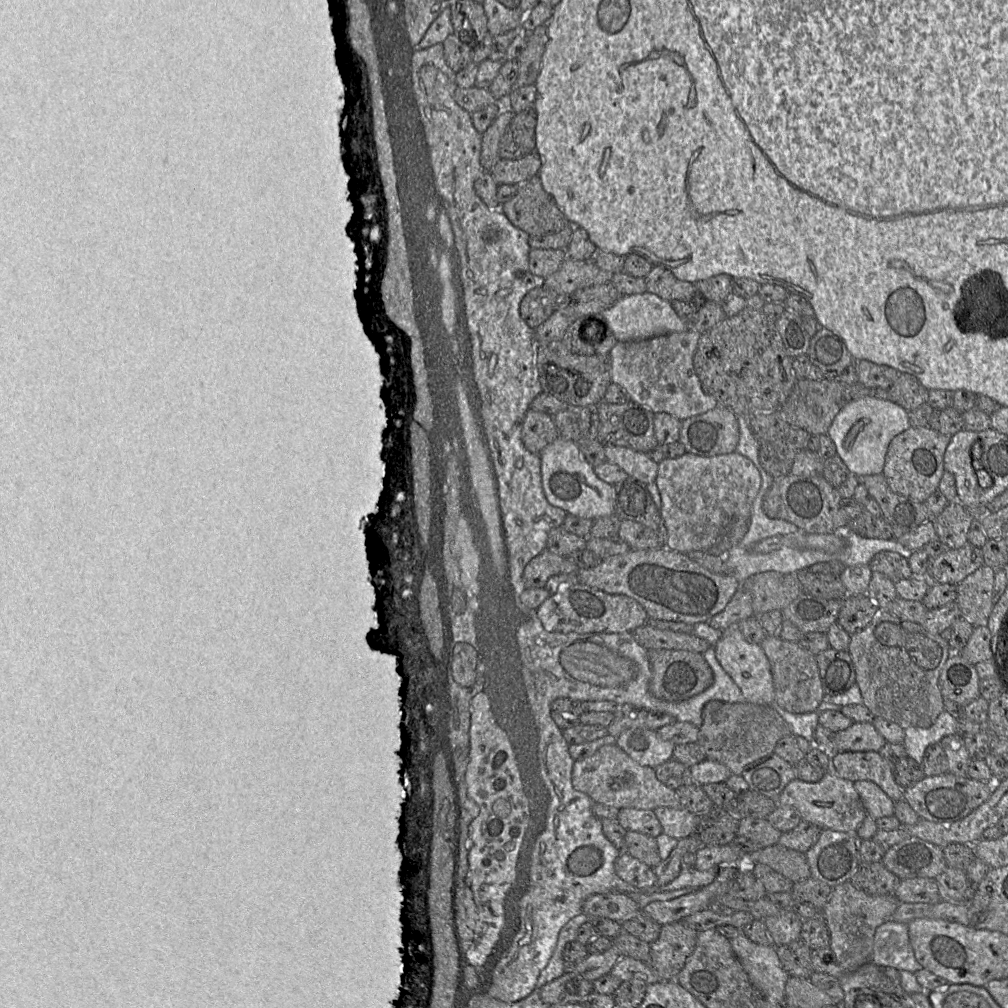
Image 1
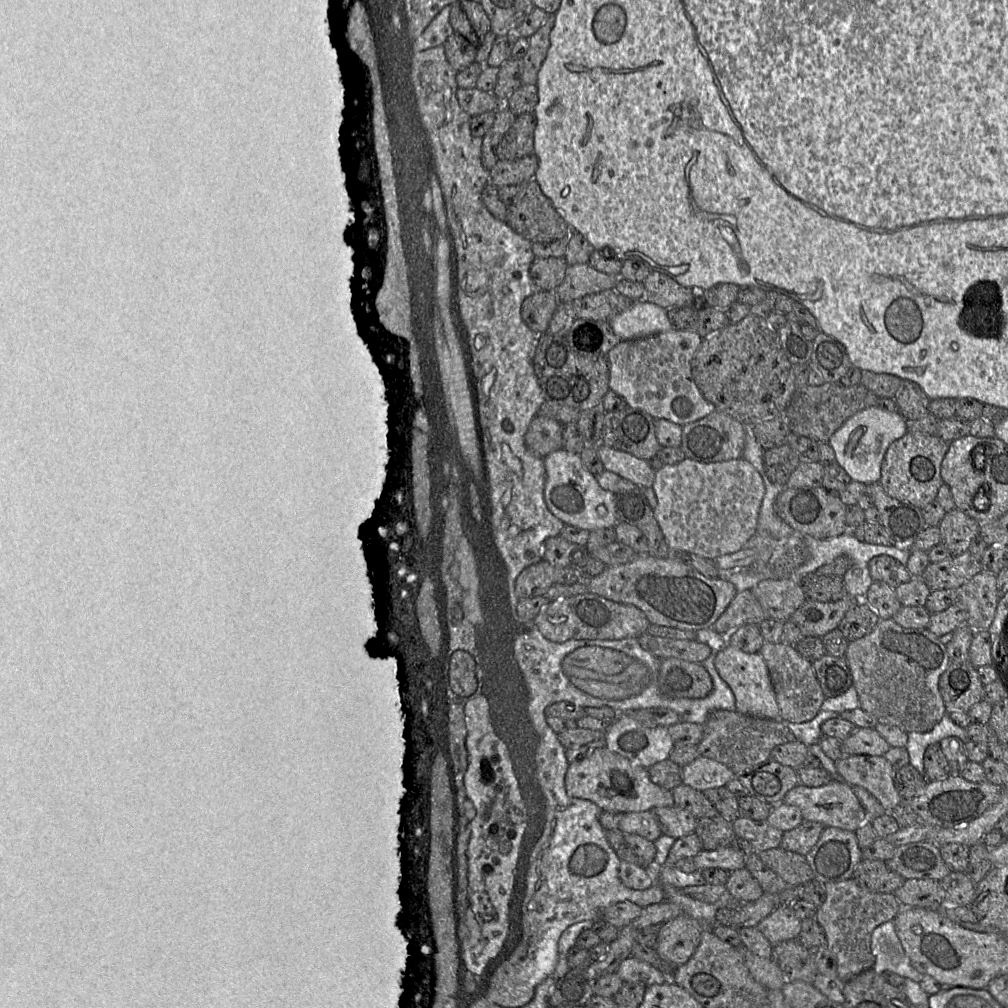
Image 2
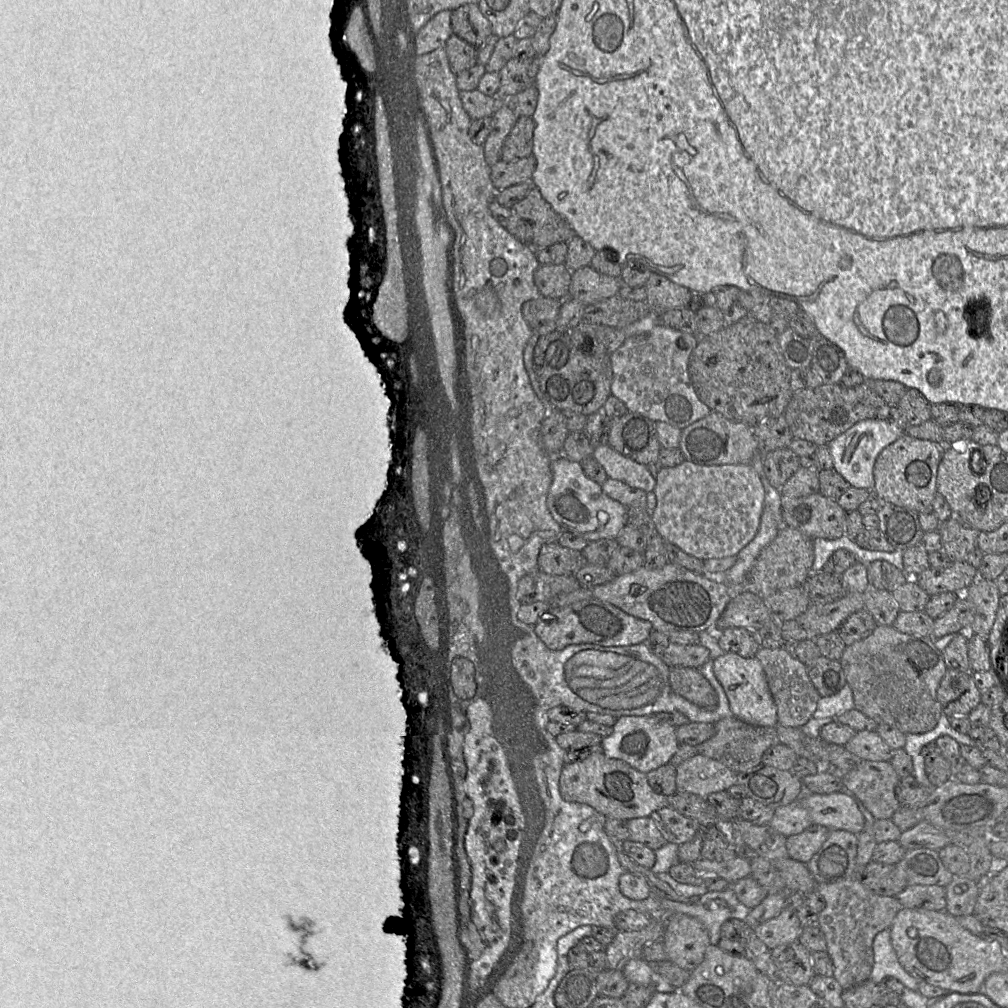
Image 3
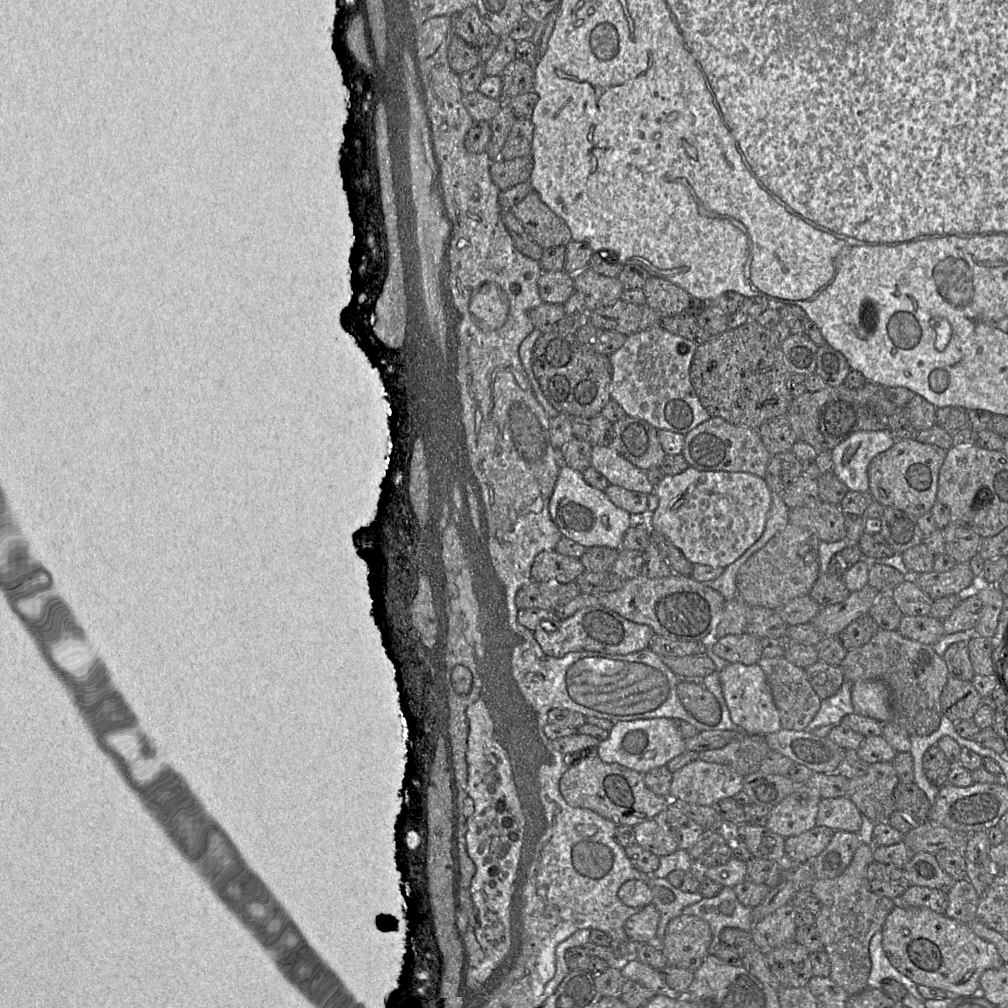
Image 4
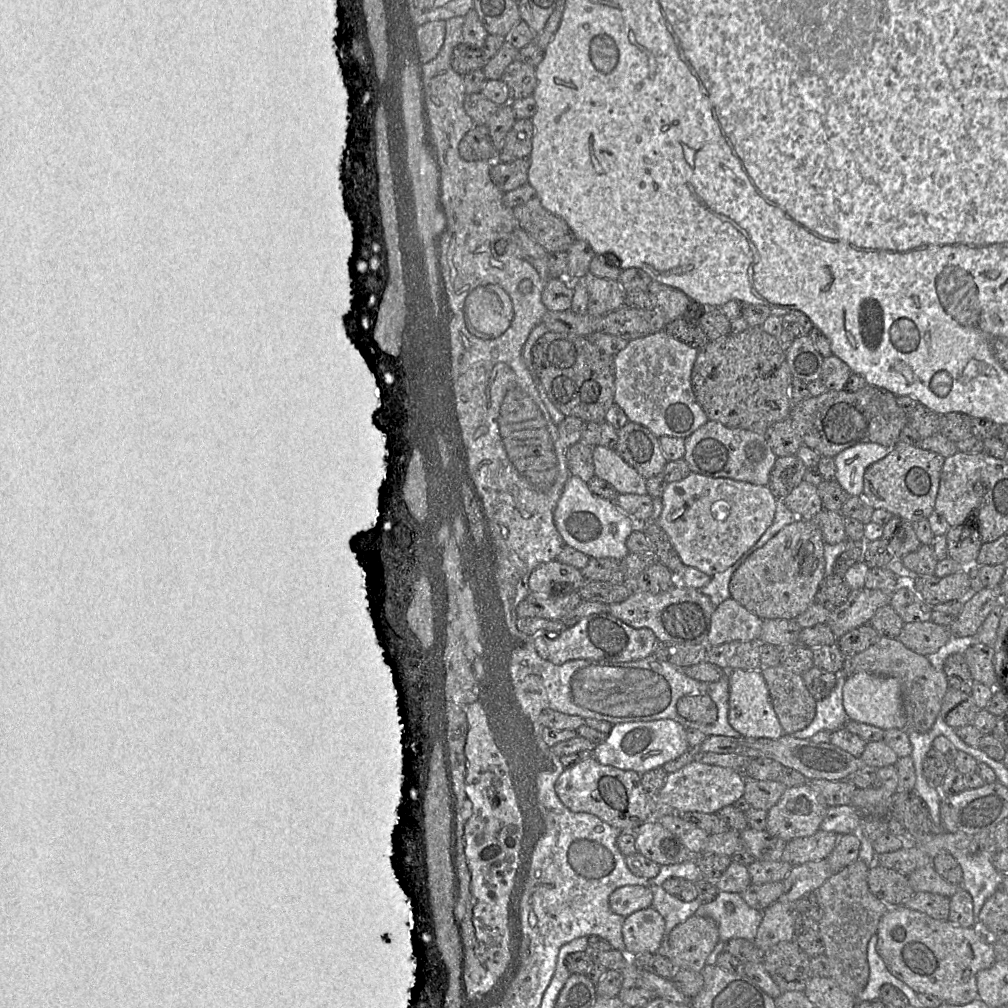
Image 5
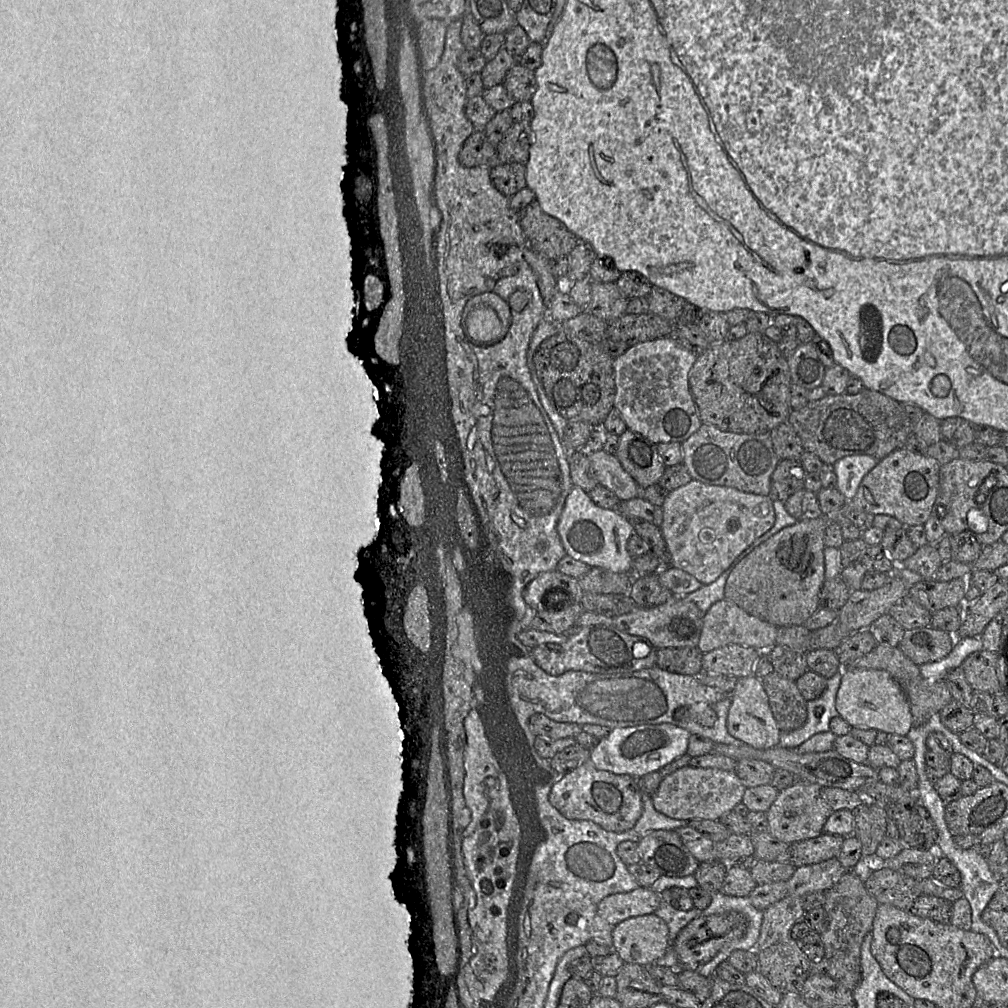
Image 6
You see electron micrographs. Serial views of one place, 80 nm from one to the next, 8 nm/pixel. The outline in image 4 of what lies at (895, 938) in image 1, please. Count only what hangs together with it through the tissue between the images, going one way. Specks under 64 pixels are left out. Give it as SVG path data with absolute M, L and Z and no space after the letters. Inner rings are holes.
M876 932L869 945L871 957L871 972L868 978L868 988L881 989L882 982L893 979L899 982L909 994L917 999L922 999L918 993L918 985L892 966L882 946L882 932Z

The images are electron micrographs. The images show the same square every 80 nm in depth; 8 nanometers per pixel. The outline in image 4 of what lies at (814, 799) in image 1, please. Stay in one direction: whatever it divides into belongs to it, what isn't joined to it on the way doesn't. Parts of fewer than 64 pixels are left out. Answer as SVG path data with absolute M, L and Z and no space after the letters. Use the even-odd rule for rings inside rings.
M848 796L822 798L816 825L826 826L834 831L859 833L863 826L863 815Z

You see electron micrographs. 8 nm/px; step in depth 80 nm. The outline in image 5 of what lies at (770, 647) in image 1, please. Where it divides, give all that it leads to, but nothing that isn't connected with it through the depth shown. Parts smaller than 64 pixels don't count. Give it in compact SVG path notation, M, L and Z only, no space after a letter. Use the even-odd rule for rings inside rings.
M782 665L761 670L770 700L784 734L806 728L814 719L817 701L808 691L803 677Z

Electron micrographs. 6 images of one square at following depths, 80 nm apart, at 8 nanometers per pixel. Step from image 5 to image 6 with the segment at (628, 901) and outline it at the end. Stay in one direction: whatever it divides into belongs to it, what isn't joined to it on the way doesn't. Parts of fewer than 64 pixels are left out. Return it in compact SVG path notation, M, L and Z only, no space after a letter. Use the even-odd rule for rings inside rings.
M638 887L605 897L598 904L598 914L609 924L617 925L632 917L655 913L659 905L659 894L652 888Z

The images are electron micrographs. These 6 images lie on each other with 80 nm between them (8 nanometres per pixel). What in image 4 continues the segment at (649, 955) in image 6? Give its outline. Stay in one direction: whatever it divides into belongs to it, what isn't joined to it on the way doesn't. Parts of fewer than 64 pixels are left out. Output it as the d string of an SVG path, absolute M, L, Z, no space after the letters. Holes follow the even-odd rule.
M650 903L626 920L625 933L629 941L634 944L655 943L659 921L659 912Z

